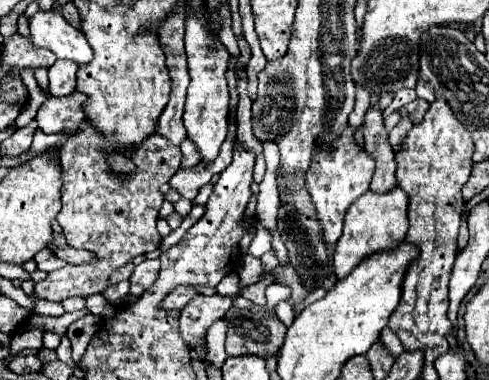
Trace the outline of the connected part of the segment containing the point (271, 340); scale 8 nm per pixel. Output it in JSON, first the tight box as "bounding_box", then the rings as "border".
{"bounding_box":[222,307,286,357],"border":[[[232,307],[222,319],[228,325],[228,331],[226,331],[226,353],[228,355],[234,355],[234,357],[236,355],[268,357],[268,355],[276,355],[278,349],[284,343],[286,327],[276,315],[254,315],[250,311],[246,311],[246,309]]]}

